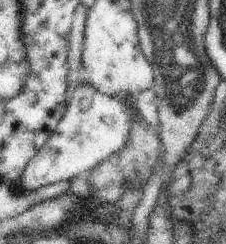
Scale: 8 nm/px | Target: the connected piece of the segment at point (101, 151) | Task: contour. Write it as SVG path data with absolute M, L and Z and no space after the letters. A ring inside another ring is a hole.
M79 77L64 116L24 169L20 177L21 189L29 193L75 176L87 176L96 165L125 147L130 138L132 123L139 117L143 119L135 104L122 98L103 95Z

